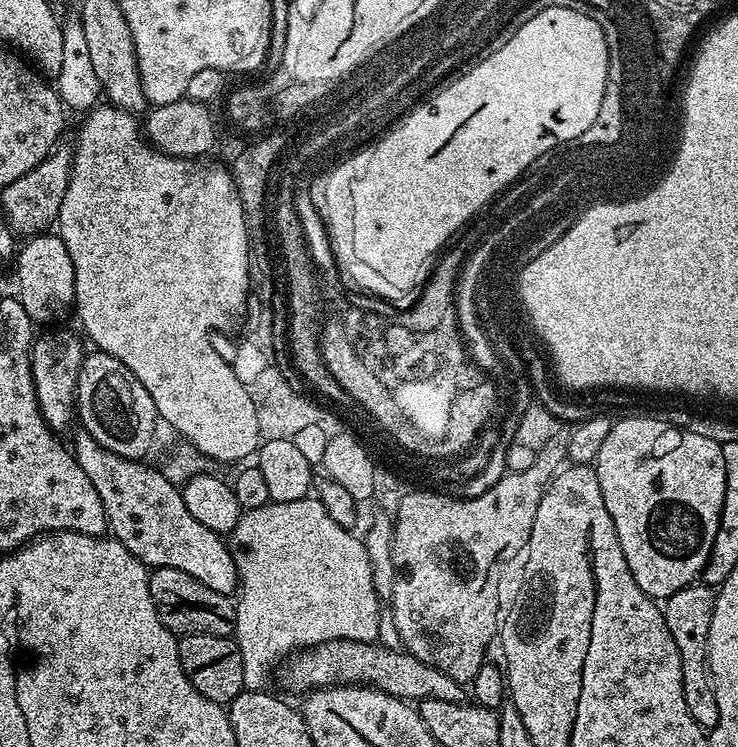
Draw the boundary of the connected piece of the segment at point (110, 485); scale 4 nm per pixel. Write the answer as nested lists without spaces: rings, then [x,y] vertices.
[[[80,430],[77,433],[76,441],[70,444],[71,451],[78,466],[82,466],[83,472],[86,473],[86,478],[90,478],[94,490],[98,490],[98,498],[102,498],[102,506],[108,519],[108,532],[114,539],[122,542],[122,546],[126,546],[126,550],[130,550],[130,554],[134,554],[134,558],[148,565],[149,569],[182,570],[190,574],[190,578],[202,582],[202,586],[210,586],[210,590],[223,596],[232,596],[240,583],[232,551],[228,549],[225,537],[221,533],[202,526],[202,522],[196,521],[190,510],[186,510],[183,491],[169,481],[159,467],[151,468],[148,462],[122,458],[114,454],[114,450],[106,450],[106,446],[94,442],[89,432]]]

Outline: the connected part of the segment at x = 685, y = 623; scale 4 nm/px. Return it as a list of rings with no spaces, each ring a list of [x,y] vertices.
[[[691,584],[663,601],[664,621],[670,630],[670,638],[674,638],[674,646],[678,646],[678,658],[682,662],[682,694],[686,694],[686,710],[690,710],[690,718],[698,722],[705,730],[715,728],[718,722],[718,706],[714,698],[712,681],[708,675],[708,639],[710,638],[710,618],[714,618],[714,602],[716,592],[706,584]]]

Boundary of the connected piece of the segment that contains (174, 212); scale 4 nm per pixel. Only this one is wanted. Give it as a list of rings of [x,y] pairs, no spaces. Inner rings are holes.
[[[96,106],[83,118],[84,125],[76,136],[72,153],[72,173],[66,186],[66,198],[62,198],[58,217],[58,235],[66,244],[70,259],[74,264],[74,286],[76,296],[74,312],[80,315],[80,324],[88,331],[95,347],[101,352],[110,354],[122,362],[150,390],[150,398],[154,398],[157,417],[164,420],[180,436],[185,436],[193,449],[215,460],[244,460],[259,449],[262,439],[259,434],[258,414],[250,394],[243,389],[242,383],[233,375],[232,365],[227,359],[212,356],[212,331],[224,328],[232,320],[232,312],[238,313],[245,307],[249,294],[248,255],[250,251],[248,219],[243,203],[236,189],[233,173],[216,164],[204,164],[203,159],[186,156],[171,156],[160,152],[148,143],[137,117],[128,111],[113,106]],[[192,384],[196,388],[204,388],[204,400],[192,400]]]

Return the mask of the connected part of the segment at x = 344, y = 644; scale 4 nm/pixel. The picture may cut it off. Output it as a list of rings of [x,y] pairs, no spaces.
[[[353,640],[322,642],[315,644],[313,648],[306,648],[289,655],[288,665],[286,660],[283,667],[279,669],[278,676],[281,676],[294,691],[305,691],[304,693],[329,686],[364,685],[380,688],[386,694],[409,702],[430,698],[438,698],[442,702],[461,702],[465,699],[465,685],[450,678],[442,670],[414,658],[399,647],[396,648],[383,648],[380,642],[370,644]]]

